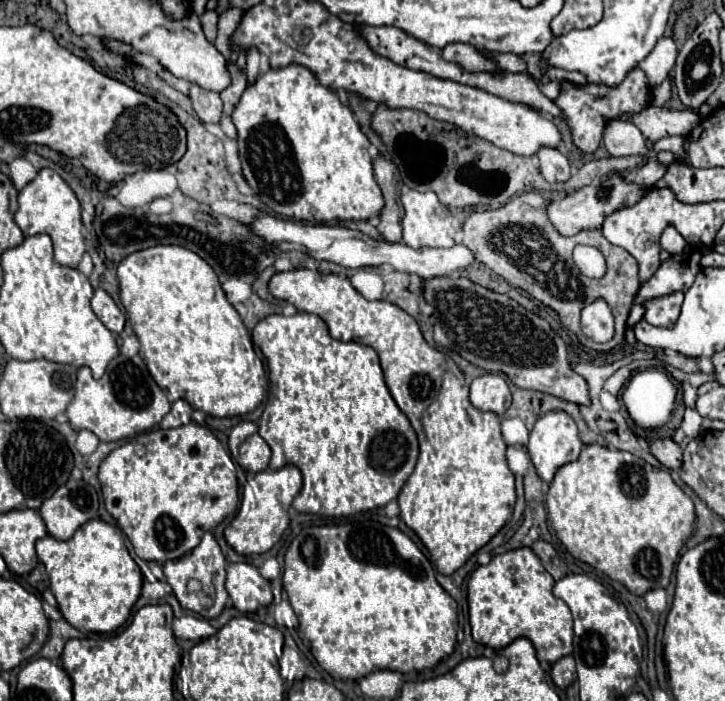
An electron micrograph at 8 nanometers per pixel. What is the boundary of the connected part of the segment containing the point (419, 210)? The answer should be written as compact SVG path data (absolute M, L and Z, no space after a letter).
M403 188L401 192L401 202L405 206L405 216L403 216L403 242L413 248L451 248L455 246L455 220L447 206L443 206L433 192L417 192L411 188Z

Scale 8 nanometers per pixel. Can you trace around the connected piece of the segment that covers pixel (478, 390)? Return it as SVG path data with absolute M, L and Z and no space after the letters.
M483 374L471 382L469 400L477 410L489 410L503 416L511 406L511 392L499 374Z

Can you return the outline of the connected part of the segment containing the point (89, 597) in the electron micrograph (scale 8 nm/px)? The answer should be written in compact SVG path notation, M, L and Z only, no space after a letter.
M85 522L71 540L55 540L45 536L37 542L37 556L45 564L51 592L57 598L63 618L81 632L107 634L121 628L133 604L141 594L143 574L135 560L129 556L125 538L119 528L103 522Z

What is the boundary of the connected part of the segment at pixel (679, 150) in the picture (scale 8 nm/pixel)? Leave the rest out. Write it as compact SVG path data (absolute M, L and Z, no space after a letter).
M665 136L661 140L655 142L653 146L655 152L659 150L669 150L675 154L675 160L679 162L687 162L687 154L685 154L685 138L683 136Z

